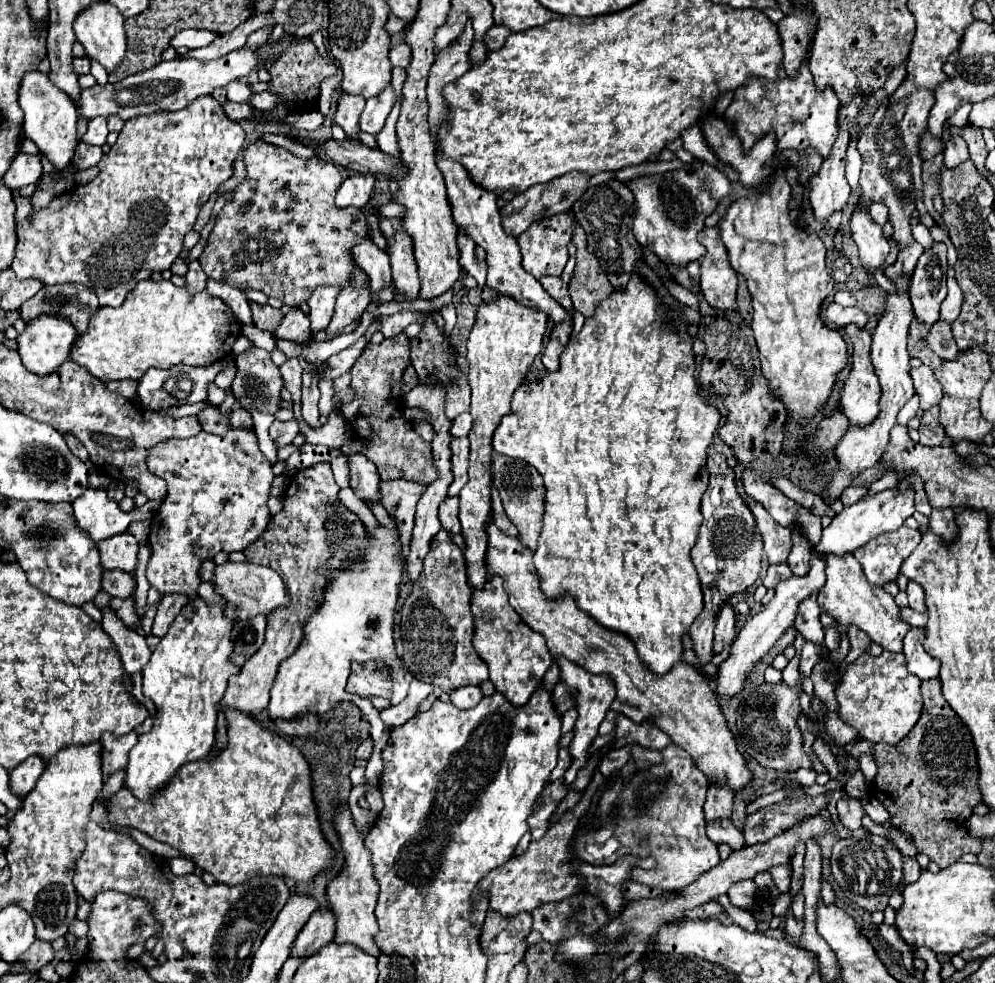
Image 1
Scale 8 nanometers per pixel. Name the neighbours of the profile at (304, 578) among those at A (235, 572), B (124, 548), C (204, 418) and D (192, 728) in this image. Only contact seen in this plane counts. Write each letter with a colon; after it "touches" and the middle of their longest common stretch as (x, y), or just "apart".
A: touches (281, 579)
B: apart
C: apart
D: touches (227, 685)

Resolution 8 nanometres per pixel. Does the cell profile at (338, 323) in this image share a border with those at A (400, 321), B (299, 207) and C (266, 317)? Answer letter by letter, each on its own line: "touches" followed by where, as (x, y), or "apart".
A: apart
B: touches (349, 278)
C: apart

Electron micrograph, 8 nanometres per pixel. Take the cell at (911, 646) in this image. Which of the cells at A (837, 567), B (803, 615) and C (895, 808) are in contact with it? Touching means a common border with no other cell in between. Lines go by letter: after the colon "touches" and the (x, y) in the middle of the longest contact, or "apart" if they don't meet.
A: touches (903, 639)
B: apart
C: touches (930, 679)

